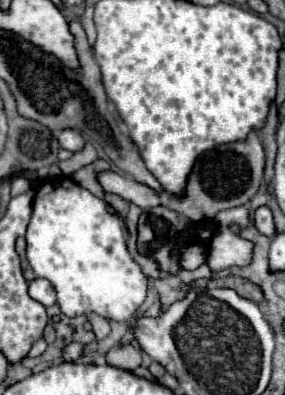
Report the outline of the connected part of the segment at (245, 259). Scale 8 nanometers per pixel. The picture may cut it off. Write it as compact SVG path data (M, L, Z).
M219 228L214 234L207 263L211 271L219 271L231 265L247 265L251 261L251 242L239 235L228 234Z

